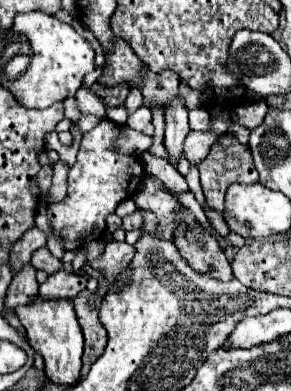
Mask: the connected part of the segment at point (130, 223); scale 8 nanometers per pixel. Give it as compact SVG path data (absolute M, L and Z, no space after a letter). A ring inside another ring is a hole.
M138 208L134 214L128 214L128 216L122 220L122 228L124 228L124 230L140 228L140 226L142 226L142 220L144 220L144 212L146 212L146 210Z

